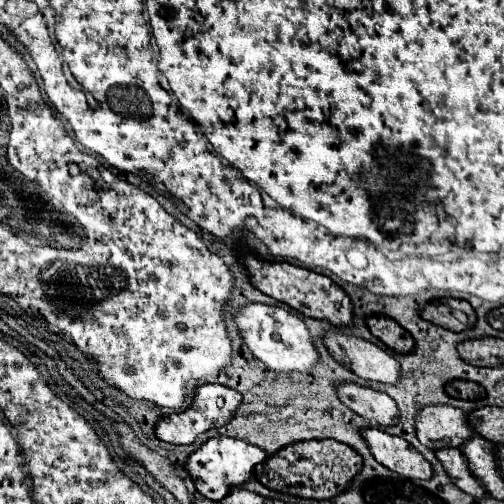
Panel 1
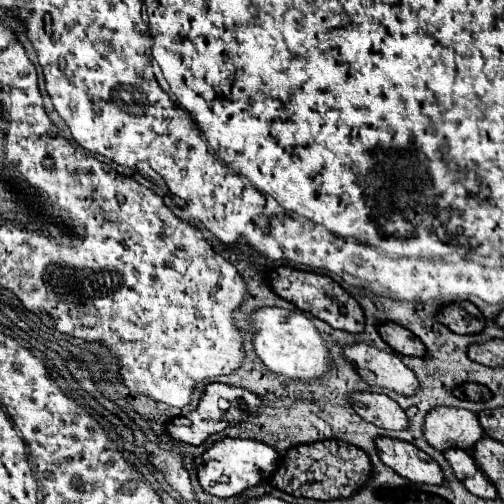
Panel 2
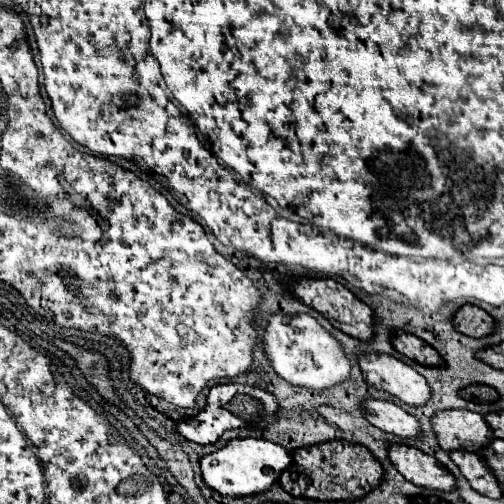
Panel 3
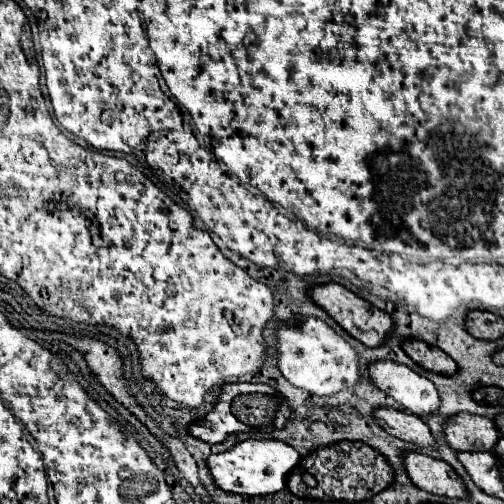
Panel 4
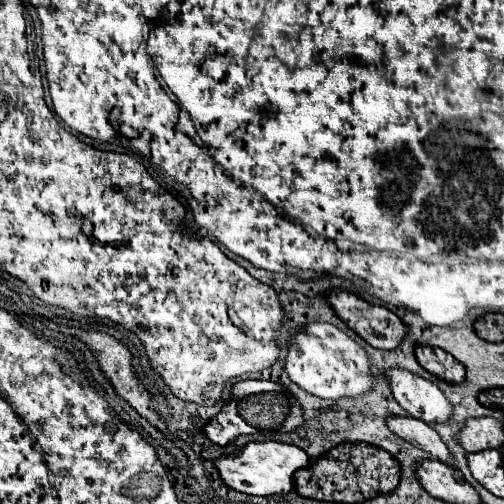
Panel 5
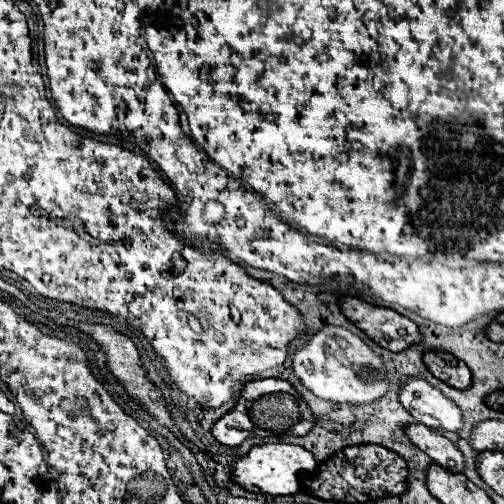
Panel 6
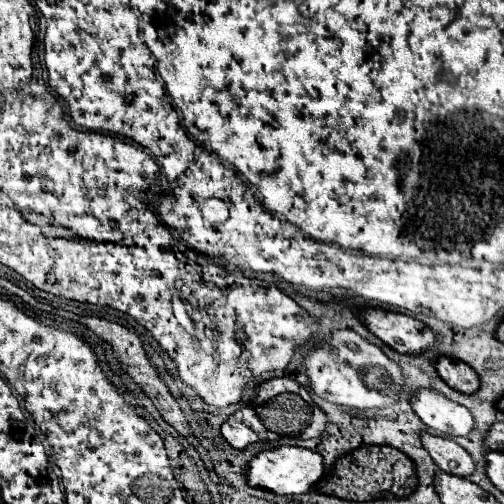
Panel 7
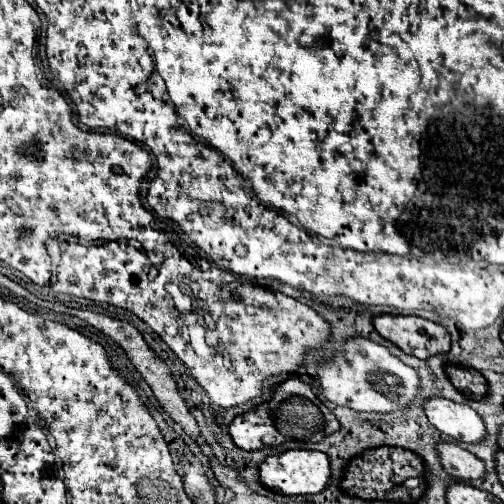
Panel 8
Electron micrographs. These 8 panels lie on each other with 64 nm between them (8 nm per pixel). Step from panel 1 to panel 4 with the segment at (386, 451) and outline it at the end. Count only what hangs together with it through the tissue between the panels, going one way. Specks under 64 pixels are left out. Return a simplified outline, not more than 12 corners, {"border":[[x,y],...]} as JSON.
{"border":[[402,452],[410,480],[426,492],[464,498],[464,484],[444,460]]}

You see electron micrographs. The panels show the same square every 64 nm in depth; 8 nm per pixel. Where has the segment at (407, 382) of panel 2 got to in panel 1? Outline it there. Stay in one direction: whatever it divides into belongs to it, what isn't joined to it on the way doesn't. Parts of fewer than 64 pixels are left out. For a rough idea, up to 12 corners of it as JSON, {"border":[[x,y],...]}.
{"border":[[326,332],[336,362],[360,378],[400,380],[398,360],[364,338]]}

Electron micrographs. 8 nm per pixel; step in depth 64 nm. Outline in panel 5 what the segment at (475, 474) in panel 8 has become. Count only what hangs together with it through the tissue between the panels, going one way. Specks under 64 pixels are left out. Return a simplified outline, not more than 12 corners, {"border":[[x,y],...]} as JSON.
{"border":[[388,416],[402,440],[452,464],[434,428],[412,416]]}

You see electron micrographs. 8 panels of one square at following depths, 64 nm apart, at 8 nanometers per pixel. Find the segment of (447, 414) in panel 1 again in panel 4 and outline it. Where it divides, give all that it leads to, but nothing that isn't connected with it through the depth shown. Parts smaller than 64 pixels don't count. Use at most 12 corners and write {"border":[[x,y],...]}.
{"border":[[460,412],[444,424],[452,450],[488,452],[500,438],[490,418]]}

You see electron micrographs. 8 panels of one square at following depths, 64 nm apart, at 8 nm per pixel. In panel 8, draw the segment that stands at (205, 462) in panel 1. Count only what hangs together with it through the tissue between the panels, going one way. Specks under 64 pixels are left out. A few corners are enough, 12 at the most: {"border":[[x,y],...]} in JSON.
{"border":[[324,452],[266,456],[260,484],[284,496],[318,494],[330,478]]}

